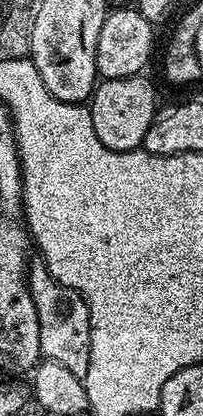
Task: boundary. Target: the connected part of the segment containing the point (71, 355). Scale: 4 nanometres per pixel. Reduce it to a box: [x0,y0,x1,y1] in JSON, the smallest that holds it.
[28,261,90,378]

